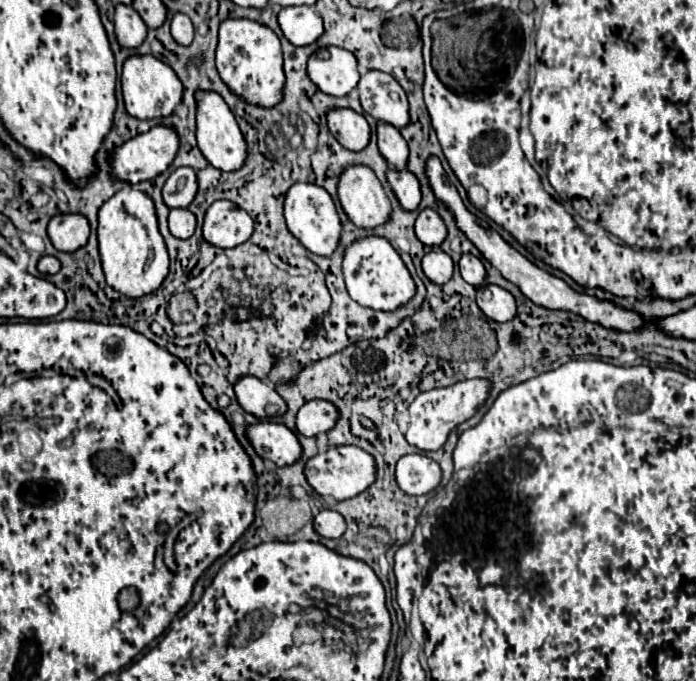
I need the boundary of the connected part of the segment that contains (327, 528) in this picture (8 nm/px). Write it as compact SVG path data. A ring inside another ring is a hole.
M322 509L316 517L314 517L314 529L318 535L328 537L328 539L338 539L344 535L346 531L346 521L340 513L332 511L332 509Z

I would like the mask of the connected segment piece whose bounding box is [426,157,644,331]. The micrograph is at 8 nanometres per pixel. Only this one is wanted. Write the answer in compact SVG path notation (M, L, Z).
M430 157L430 159L428 159L426 175L428 175L428 179L430 179L430 185L432 185L434 193L436 193L436 197L454 213L460 231L480 249L480 253L484 255L484 259L488 259L488 261L492 263L492 267L496 267L496 269L502 273L504 279L512 281L530 301L534 301L536 305L546 307L546 309L560 309L560 311L576 313L576 315L584 317L586 321L598 323L598 325L602 325L602 327L606 327L606 329L614 329L614 331L636 331L636 329L644 327L644 317L642 317L640 313L636 313L636 311L632 311L632 309L624 309L624 307L616 305L614 301L602 301L602 299L596 299L596 297L592 297L592 295L588 295L588 293L578 293L578 291L574 291L564 279L554 277L554 275L550 275L548 271L536 267L536 265L534 265L532 261L528 261L522 253L518 253L512 245L508 245L486 221L478 219L476 215L472 215L472 213L464 207L464 203L462 203L462 199L460 199L456 187L448 181L446 171L442 169L442 163L440 163L438 157Z

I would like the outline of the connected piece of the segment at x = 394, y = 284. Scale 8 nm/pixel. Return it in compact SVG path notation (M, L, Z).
M364 237L354 241L346 249L342 269L350 297L364 307L376 311L396 311L416 295L416 283L412 281L404 261L384 237Z

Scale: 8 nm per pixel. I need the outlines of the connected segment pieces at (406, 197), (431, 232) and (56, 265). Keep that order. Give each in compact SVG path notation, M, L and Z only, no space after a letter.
M390 167L386 171L386 179L406 211L414 211L420 205L420 183L412 171Z
M422 209L416 219L416 237L430 247L438 247L446 239L446 225L434 209Z
M44 255L40 261L38 261L38 271L44 273L44 275L54 275L60 271L60 261L56 257L50 257L50 255Z

